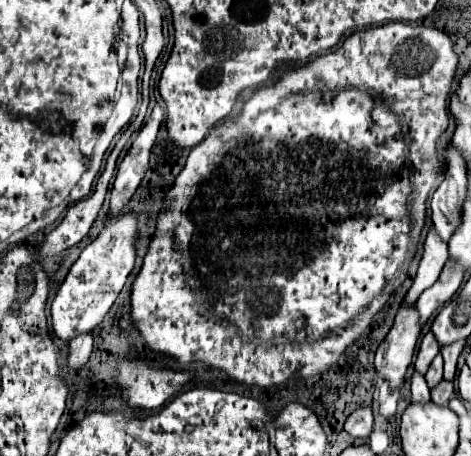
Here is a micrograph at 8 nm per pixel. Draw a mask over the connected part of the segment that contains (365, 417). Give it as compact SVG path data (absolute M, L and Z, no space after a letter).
M360 407L356 409L344 425L344 431L348 431L352 437L362 437L366 439L372 433L372 409L370 407Z

